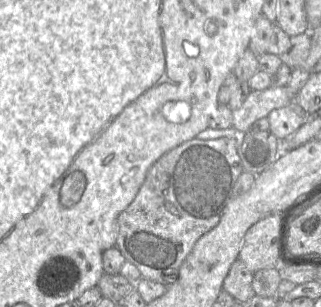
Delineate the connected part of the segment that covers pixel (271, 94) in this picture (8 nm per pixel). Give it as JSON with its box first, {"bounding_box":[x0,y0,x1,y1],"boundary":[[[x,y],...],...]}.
{"bounding_box":[233,86,294,133],"boundary":[[[287,86],[269,87],[264,90],[252,90],[242,106],[233,111],[233,125],[239,133],[250,131],[252,124],[269,113],[284,107],[294,100]]]}

